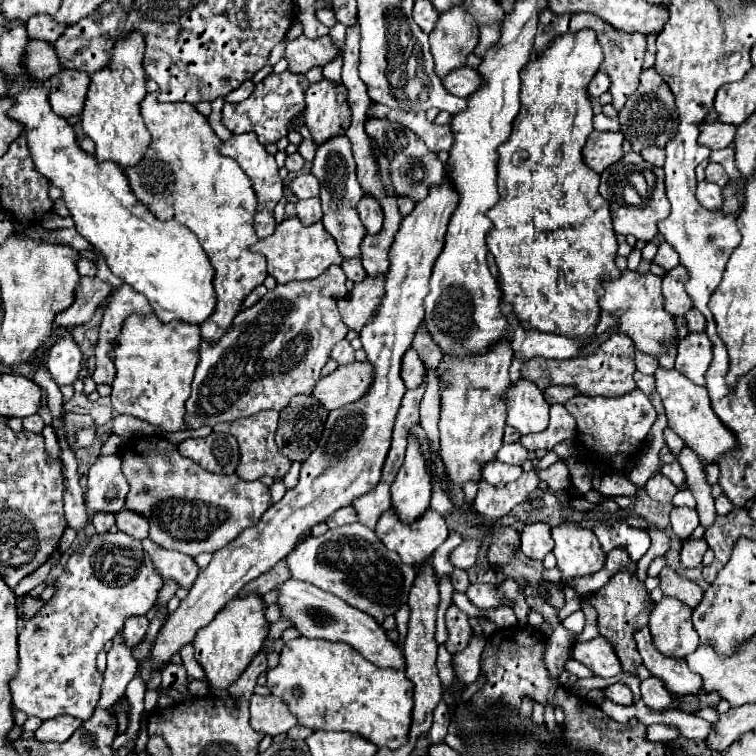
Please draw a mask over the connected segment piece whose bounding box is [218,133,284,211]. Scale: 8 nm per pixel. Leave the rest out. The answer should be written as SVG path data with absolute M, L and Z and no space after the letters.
M256 133L232 135L228 141L222 141L218 145L218 151L232 157L250 177L258 197L258 209L272 211L284 195L284 181L278 175L274 155L264 149Z

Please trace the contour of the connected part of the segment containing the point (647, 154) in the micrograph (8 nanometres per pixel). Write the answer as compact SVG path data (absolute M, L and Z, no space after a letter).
M648 147L648 149L642 151L642 157L644 157L650 165L654 165L654 167L662 167L666 155L664 155L664 151L658 149L658 147Z

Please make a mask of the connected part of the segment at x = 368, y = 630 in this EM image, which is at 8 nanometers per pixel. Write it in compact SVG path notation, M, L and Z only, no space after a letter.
M288 579L278 589L280 589L278 603L282 607L282 617L290 619L294 623L294 627L304 637L328 639L328 641L344 641L344 643L352 645L356 651L360 651L374 665L404 669L402 651L396 647L396 643L392 643L386 637L386 631L376 621L372 621L372 617L362 613L360 609L354 609L344 599L340 599L340 597L328 593L328 591L322 591L322 589L314 587L314 585L308 585L308 583L296 581L296 579Z

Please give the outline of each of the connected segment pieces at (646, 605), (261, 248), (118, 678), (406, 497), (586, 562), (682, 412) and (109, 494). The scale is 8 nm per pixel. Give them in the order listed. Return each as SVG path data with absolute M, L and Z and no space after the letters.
M622 569L616 575L612 575L610 581L600 591L592 593L588 603L598 611L600 635L604 635L612 643L612 647L622 663L622 669L636 675L636 669L642 665L642 661L640 661L640 653L636 653L636 643L634 643L632 633L648 623L650 609L654 607L654 601L650 599L650 593L646 591L644 583L638 581L638 577L634 573L630 573L628 569Z
M298 217L284 219L276 227L274 235L260 239L250 249L254 253L260 253L266 257L268 273L276 279L276 283L288 283L294 279L314 279L316 275L324 273L324 269L328 269L328 265L332 265L332 263L340 265L344 261L340 257L340 251L336 249L336 243L332 241L332 235L324 229L322 223L314 223L314 225L306 227L300 223Z
M120 633L114 639L112 651L108 651L108 667L104 671L104 683L102 683L102 697L98 701L98 707L112 709L112 705L124 697L126 685L136 675L136 659L132 657L130 649L124 649L124 645L118 643Z
M414 441L408 443L406 461L398 471L390 493L392 509L396 511L396 517L404 523L414 523L430 507L430 475L424 465L424 457L420 457L420 447Z
M562 523L552 529L554 555L562 571L562 583L572 577L584 577L604 567L606 555L600 549L596 535L580 525Z
M658 367L654 373L656 379L656 391L662 397L664 409L666 409L666 417L668 417L668 427L682 437L682 441L700 457L708 459L710 463L716 463L716 457L720 457L722 453L730 451L732 447L736 447L736 439L734 435L722 425L722 421L714 415L712 407L710 407L710 397L706 387L694 385L692 381L688 381L688 377L684 377L684 373L676 371L676 369L662 369Z
M118 453L102 455L88 473L88 507L94 511L118 513L128 495L128 481L122 473Z

